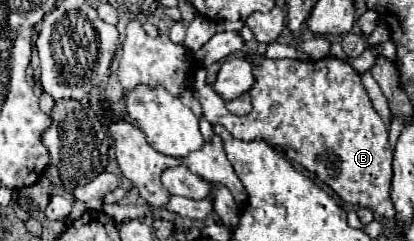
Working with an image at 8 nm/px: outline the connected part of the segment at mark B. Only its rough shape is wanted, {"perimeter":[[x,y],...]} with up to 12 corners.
{"perimeter":[[247,54],[253,110],[193,74],[209,124],[395,218],[393,150],[343,60]]}

